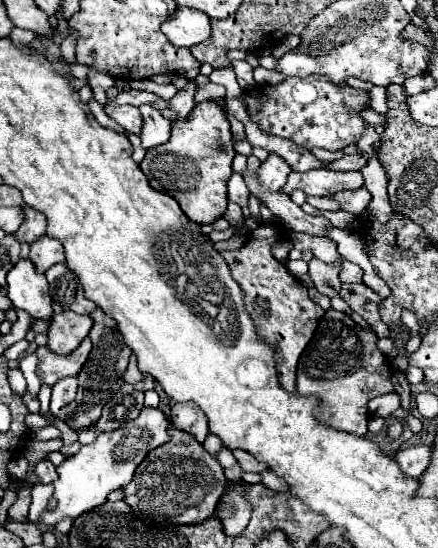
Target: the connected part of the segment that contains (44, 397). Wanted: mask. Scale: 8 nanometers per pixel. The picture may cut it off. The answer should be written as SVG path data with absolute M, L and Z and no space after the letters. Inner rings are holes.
M42 385L42 389L40 389L40 393L38 393L38 401L40 401L40 415L44 417L44 419L48 419L50 423L54 423L54 415L50 413L49 404L50 404L50 387L46 387L46 385Z

